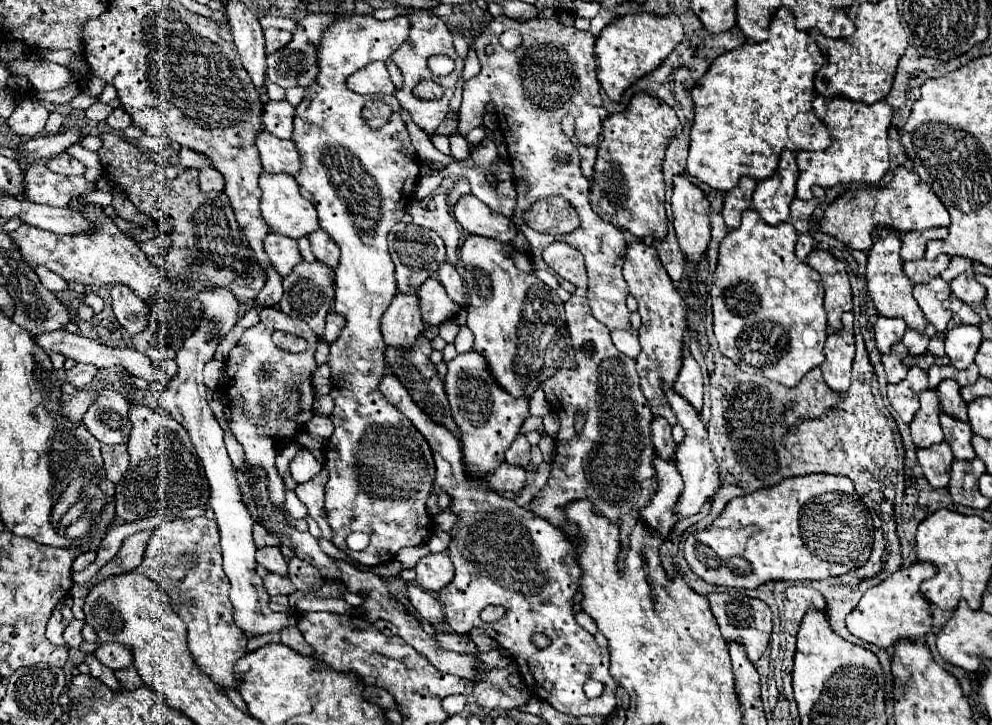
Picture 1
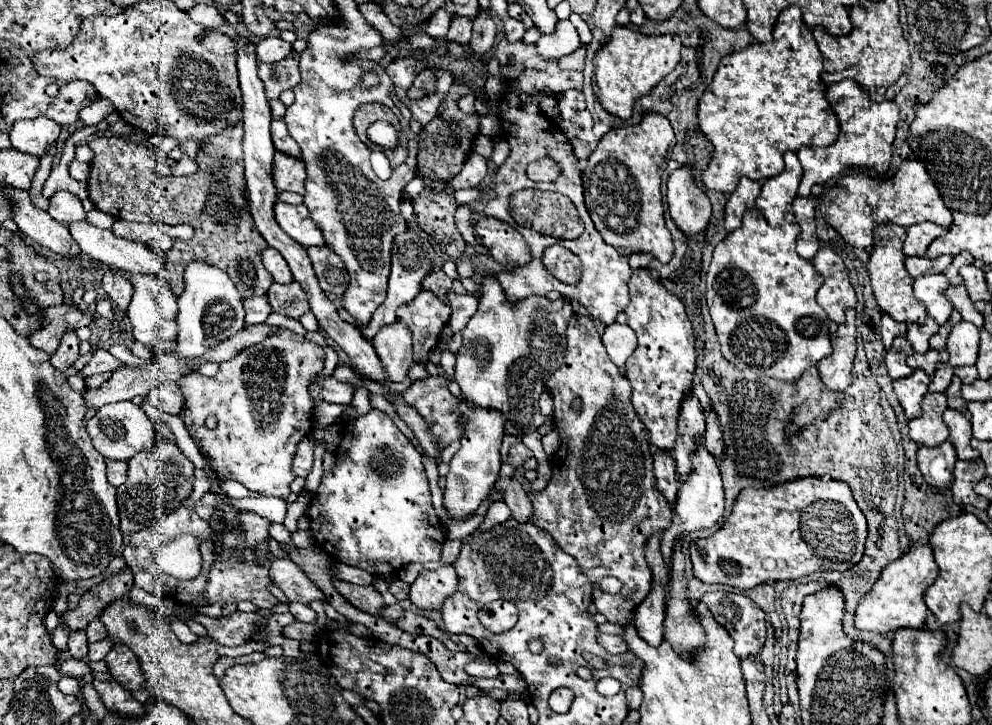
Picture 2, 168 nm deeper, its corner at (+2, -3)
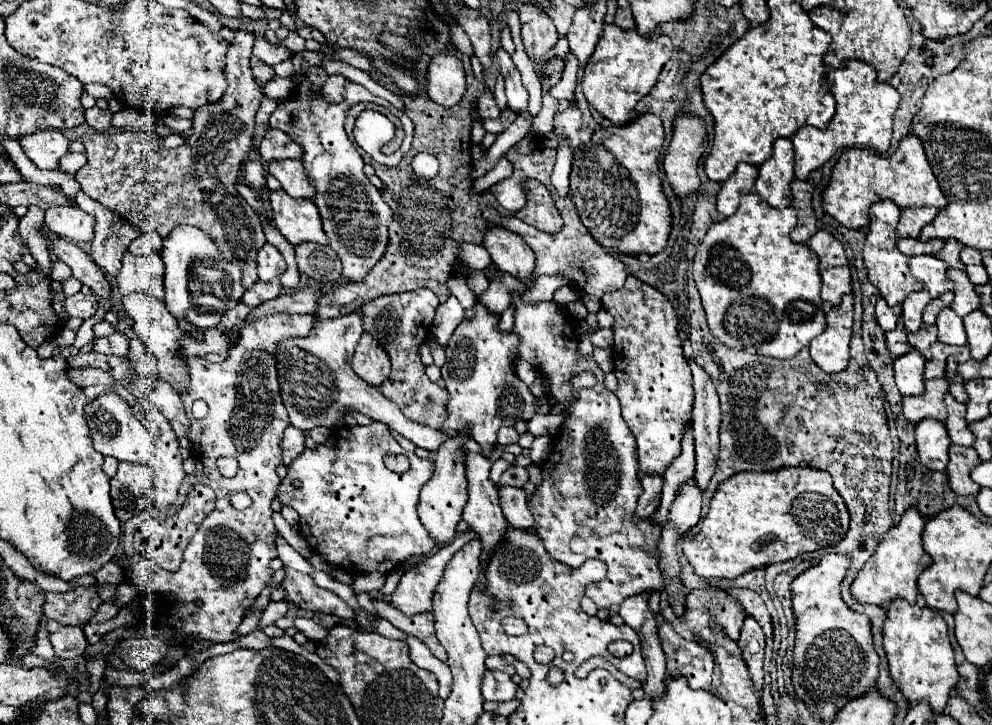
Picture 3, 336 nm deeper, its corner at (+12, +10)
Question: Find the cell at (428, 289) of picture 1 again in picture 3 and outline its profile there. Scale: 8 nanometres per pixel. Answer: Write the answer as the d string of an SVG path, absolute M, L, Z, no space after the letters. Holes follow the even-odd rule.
M415 289L407 293L377 297L357 309L357 313L361 313L361 321L365 321L365 333L375 335L375 339L391 359L391 375L387 383L381 385L381 393L387 399L395 401L405 417L423 425L431 425L433 429L439 429L447 417L445 403L449 395L443 387L439 387L437 383L431 383L429 377L425 375L425 365L419 359L419 345L431 333L431 323L433 323L437 305L439 305L439 299L433 295L433 291Z

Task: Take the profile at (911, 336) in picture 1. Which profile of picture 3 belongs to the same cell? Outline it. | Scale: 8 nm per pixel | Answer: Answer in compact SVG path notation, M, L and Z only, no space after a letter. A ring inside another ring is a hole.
M921 289L919 293L911 293L903 301L903 323L905 323L907 331L911 331L911 333L919 331L919 327L923 325L921 313L929 301L931 301L931 297L929 297L927 289Z

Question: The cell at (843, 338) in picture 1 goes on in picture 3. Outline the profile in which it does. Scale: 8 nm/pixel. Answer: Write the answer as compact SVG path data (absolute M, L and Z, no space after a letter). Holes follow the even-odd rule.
M845 295L839 305L835 305L827 313L827 327L825 331L811 341L811 357L813 361L825 371L825 373L839 373L847 367L849 361L849 339L851 339L851 327L853 327L853 295Z

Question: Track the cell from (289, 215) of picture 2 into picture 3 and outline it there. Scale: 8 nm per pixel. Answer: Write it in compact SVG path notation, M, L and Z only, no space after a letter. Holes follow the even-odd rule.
M283 189L273 191L269 195L269 201L273 209L273 223L291 245L299 245L305 241L329 245L319 211L313 201L293 199Z

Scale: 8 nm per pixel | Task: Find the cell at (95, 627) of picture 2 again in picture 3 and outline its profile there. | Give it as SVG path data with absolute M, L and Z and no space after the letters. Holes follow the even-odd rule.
M103 603L89 623L103 623L103 621L109 621L109 619L113 619L117 613L119 613L119 605L115 605L115 603Z

